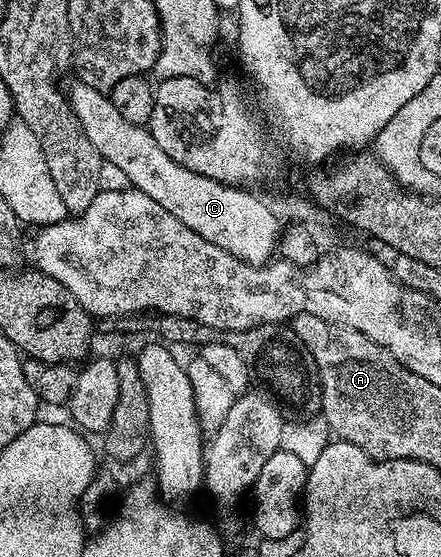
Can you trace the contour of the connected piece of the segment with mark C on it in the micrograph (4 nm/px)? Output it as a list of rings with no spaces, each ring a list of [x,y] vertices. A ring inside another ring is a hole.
[[[75,82],[71,89],[66,89],[65,95],[77,122],[85,130],[85,138],[93,142],[104,161],[113,163],[125,174],[130,187],[141,194],[149,194],[157,206],[165,206],[165,210],[169,210],[177,222],[185,222],[193,234],[201,234],[205,242],[221,246],[221,250],[233,254],[241,262],[262,266],[276,255],[281,223],[265,206],[262,195],[254,196],[246,192],[246,187],[222,184],[213,178],[205,178],[205,174],[185,170],[185,166],[173,162],[173,158],[157,146],[157,138],[153,138],[144,125],[121,118],[108,93]]]

